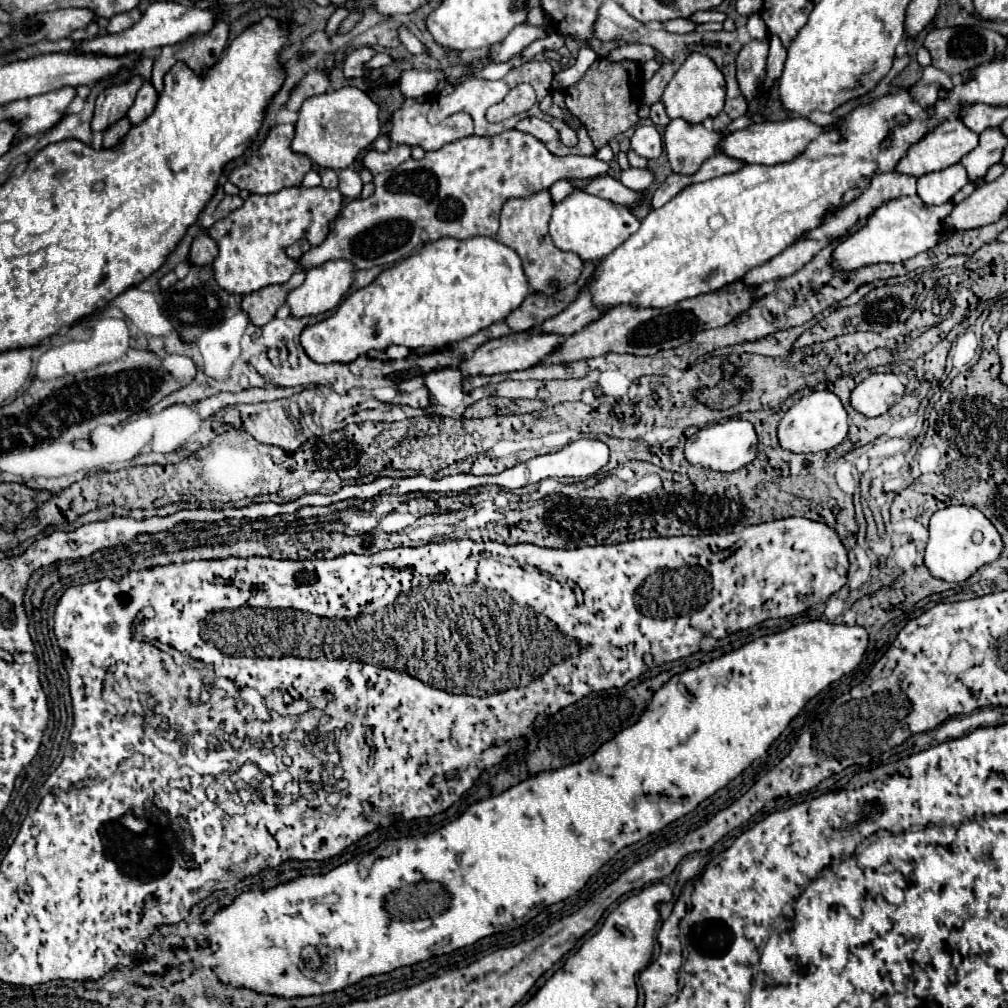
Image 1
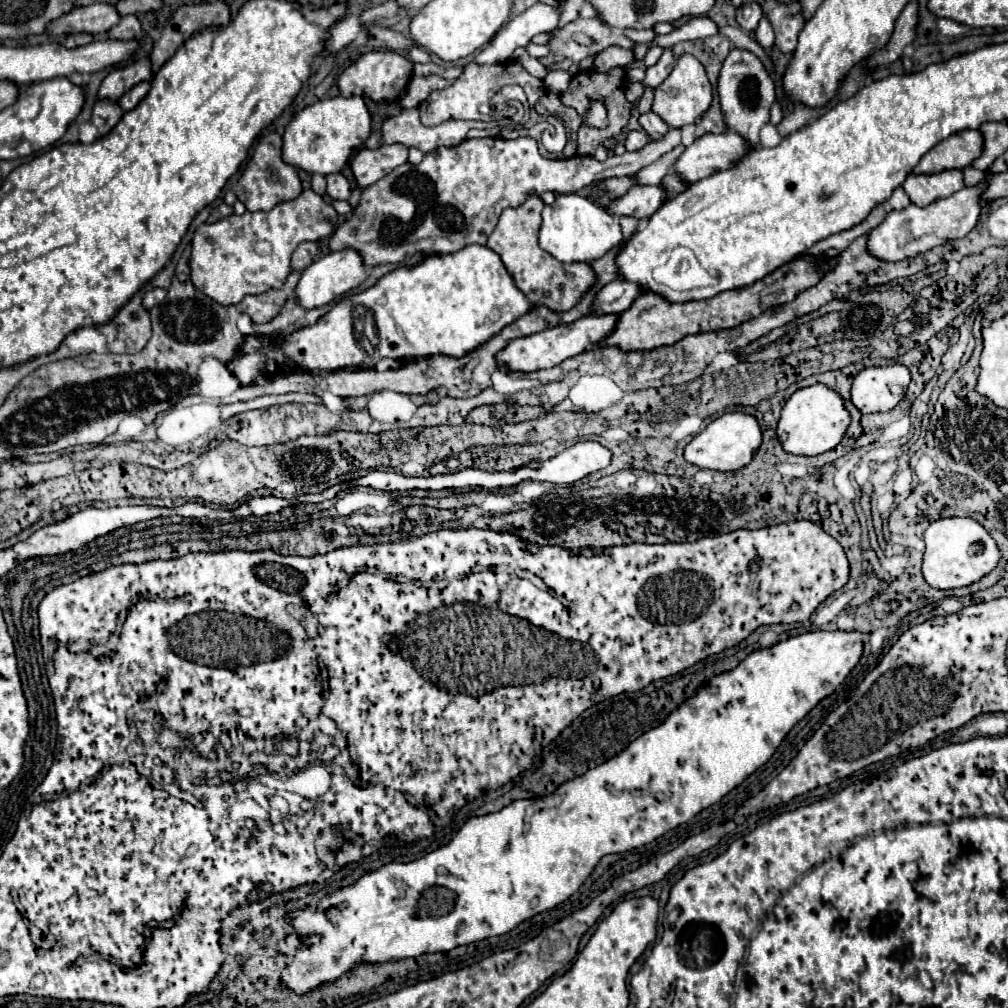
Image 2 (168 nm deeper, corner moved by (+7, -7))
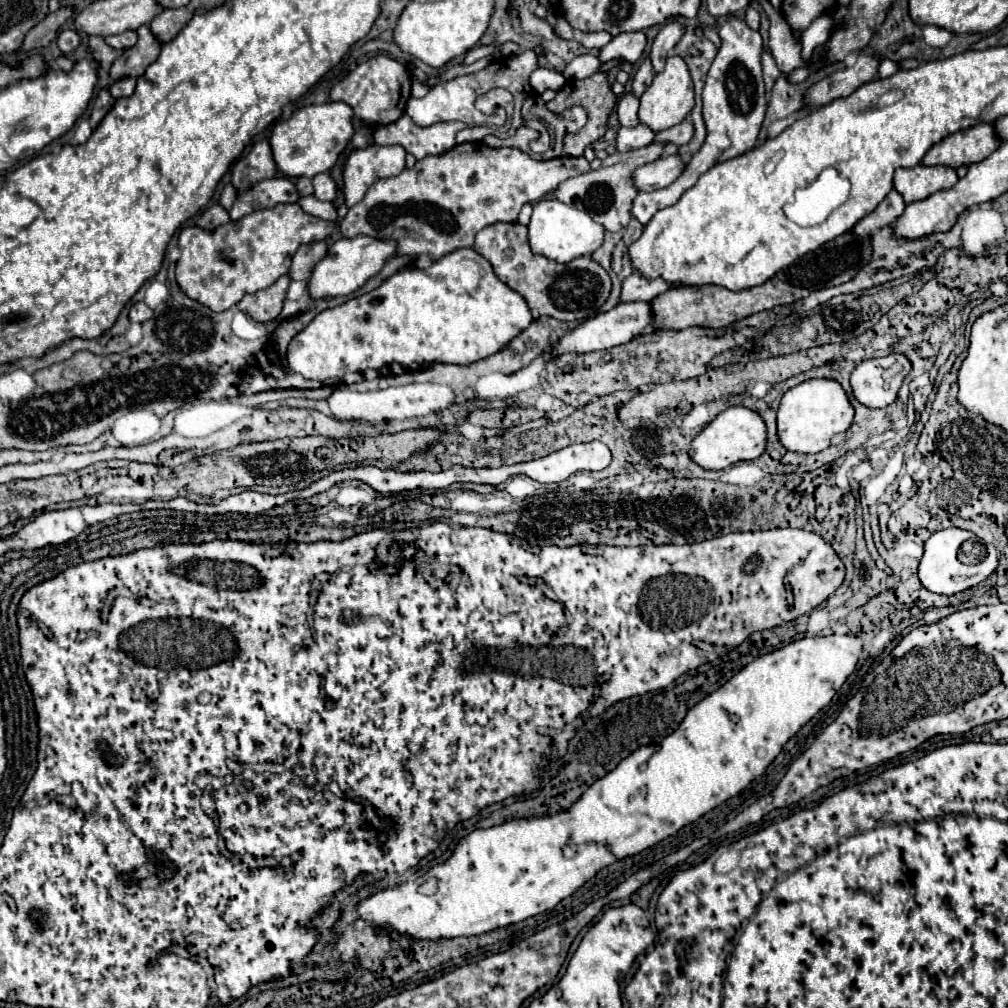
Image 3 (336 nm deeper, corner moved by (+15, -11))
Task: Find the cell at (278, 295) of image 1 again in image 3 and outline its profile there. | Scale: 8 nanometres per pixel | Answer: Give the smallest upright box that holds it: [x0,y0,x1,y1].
[236,275,290,321]

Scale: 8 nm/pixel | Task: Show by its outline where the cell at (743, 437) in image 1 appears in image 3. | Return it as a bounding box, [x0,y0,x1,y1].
[688,407,766,469]

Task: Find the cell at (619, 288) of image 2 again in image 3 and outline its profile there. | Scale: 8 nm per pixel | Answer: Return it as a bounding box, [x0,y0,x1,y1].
[620,273,672,303]

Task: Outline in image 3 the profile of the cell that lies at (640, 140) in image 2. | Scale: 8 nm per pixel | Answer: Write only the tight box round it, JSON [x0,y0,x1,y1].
[616,123,654,153]

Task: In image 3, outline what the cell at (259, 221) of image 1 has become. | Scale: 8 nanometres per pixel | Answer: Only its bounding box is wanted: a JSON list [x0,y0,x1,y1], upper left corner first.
[176,203,334,311]

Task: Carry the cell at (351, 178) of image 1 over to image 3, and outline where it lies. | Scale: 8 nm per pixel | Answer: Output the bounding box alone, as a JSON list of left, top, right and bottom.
[312,173,336,201]

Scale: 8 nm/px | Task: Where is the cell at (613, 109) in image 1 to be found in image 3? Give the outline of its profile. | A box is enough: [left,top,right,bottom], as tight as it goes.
[546,73,616,157]

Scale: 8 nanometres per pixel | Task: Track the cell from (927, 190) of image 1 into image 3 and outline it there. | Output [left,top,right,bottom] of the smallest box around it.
[894,165,958,203]

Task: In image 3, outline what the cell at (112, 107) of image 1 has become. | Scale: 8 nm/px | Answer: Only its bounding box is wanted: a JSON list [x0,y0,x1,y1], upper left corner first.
[110,25,160,81]

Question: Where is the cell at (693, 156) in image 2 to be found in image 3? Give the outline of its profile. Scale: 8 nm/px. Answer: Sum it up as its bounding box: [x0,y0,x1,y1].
[634,153,686,191]

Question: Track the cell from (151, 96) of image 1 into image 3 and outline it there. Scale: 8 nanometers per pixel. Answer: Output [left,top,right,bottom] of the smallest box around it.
[110,77,136,99]

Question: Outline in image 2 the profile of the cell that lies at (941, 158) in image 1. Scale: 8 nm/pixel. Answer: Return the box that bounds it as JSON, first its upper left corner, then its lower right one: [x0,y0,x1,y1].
[912,129,984,175]

